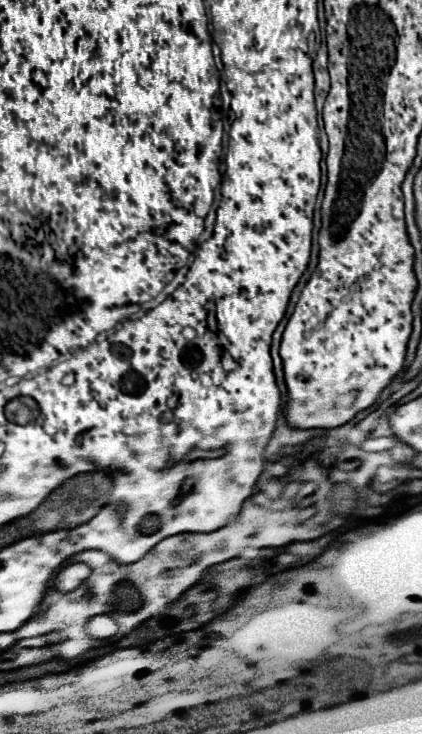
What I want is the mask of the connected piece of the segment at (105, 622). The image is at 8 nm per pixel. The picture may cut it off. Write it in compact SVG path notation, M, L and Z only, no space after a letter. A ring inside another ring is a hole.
M108 614L94 616L86 624L86 632L92 638L110 638L116 634L116 630L118 630L118 624Z

